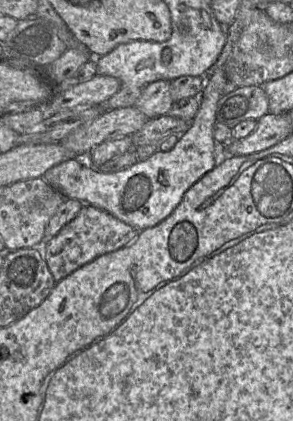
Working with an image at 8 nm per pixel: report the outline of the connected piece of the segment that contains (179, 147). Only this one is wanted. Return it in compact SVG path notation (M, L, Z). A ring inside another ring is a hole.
M223 69L214 70L206 77L199 96L199 110L172 150L158 150L148 159L115 173L102 173L85 159L72 158L49 169L43 179L65 199L78 200L84 205L104 210L138 231L157 225L174 211L186 191L216 165L213 127L217 104L224 95L226 83Z

